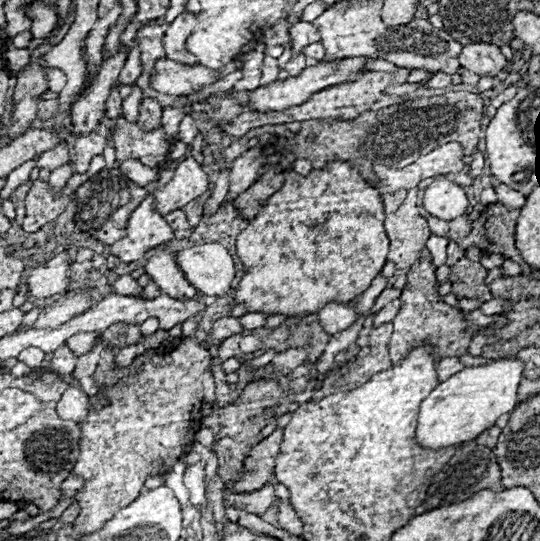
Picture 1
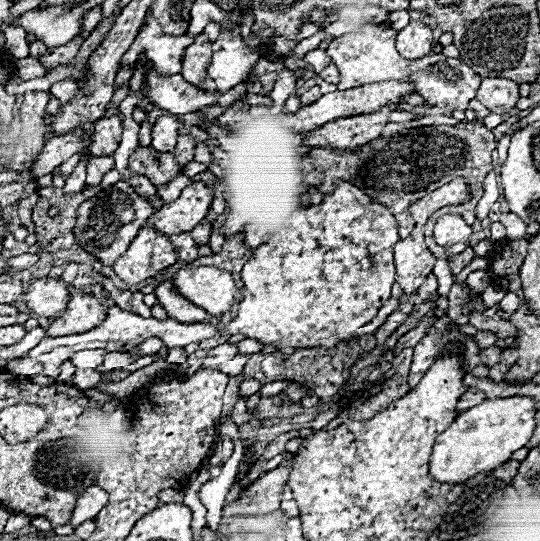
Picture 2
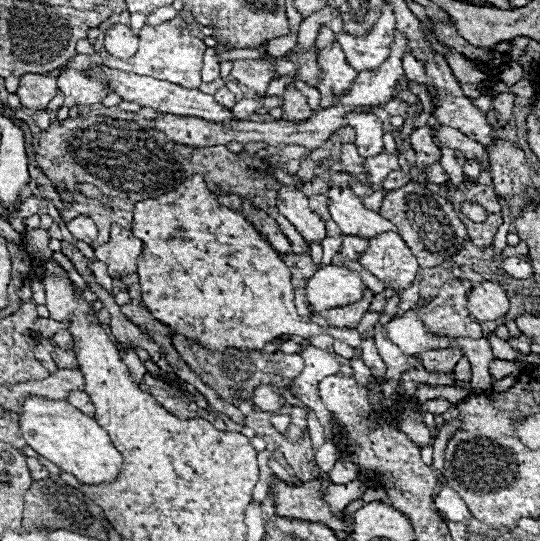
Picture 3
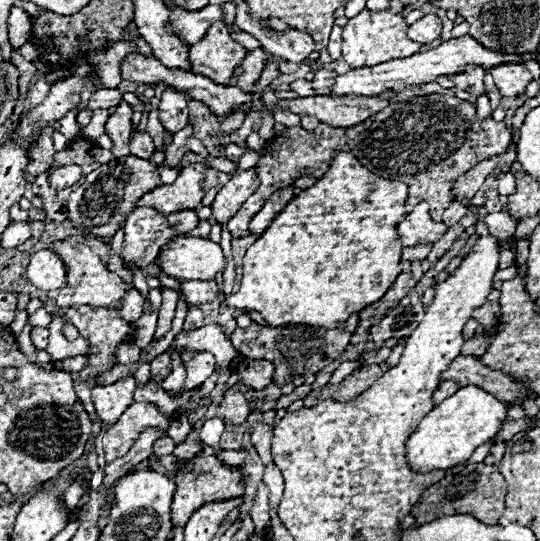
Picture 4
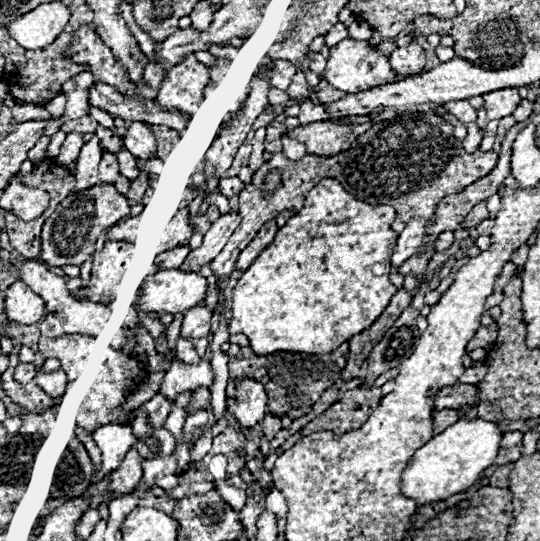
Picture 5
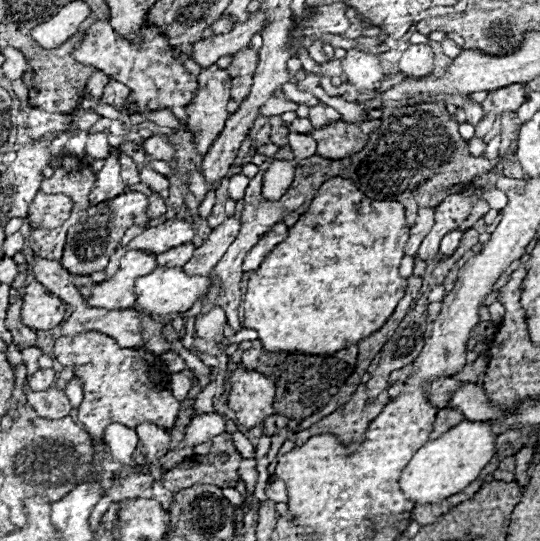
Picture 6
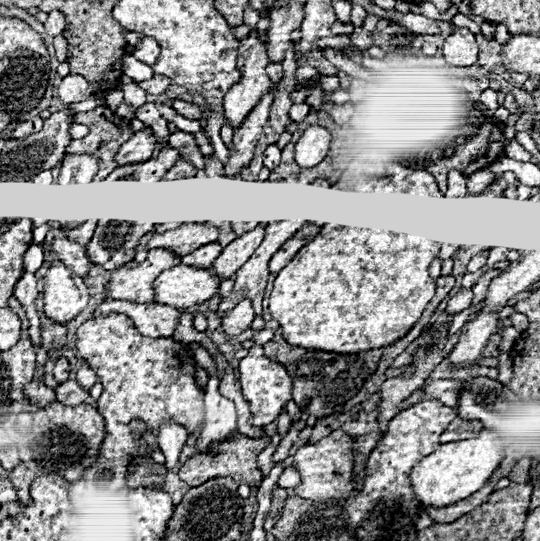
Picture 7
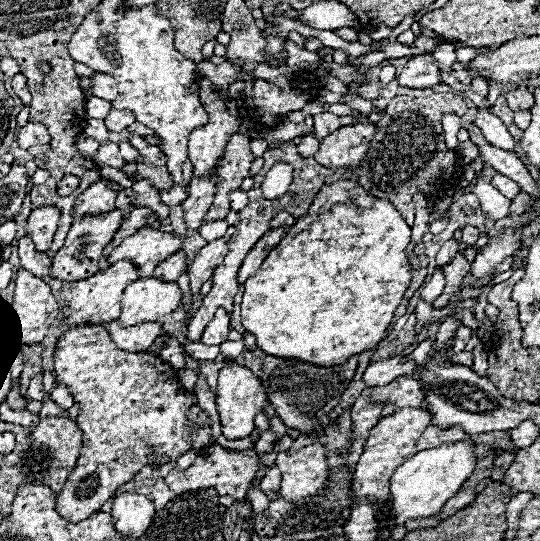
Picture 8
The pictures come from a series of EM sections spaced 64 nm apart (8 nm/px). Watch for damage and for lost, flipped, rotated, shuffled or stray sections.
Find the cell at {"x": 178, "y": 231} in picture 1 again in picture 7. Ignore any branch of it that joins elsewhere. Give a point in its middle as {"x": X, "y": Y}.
{"x": 203, "y": 258}

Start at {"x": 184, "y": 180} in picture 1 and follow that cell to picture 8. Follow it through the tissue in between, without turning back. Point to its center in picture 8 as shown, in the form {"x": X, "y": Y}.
{"x": 150, "y": 248}

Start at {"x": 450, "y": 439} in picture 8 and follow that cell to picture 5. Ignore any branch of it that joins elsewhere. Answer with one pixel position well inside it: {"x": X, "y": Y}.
{"x": 444, "y": 419}

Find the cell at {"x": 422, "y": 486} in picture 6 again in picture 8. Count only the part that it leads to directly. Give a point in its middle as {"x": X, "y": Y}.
{"x": 419, "y": 489}

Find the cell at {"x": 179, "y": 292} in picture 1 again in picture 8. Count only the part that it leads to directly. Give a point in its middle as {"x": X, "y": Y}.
{"x": 217, "y": 332}

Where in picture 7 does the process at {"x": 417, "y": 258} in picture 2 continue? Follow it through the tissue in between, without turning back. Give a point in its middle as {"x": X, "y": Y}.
{"x": 457, "y": 183}

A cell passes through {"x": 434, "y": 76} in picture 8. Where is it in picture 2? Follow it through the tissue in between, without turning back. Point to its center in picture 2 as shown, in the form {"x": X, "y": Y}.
{"x": 416, "y": 41}

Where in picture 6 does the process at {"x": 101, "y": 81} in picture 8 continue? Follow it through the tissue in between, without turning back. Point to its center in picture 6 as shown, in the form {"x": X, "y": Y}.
{"x": 115, "y": 94}

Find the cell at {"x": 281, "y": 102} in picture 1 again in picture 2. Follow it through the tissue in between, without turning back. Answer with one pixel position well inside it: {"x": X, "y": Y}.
{"x": 362, "y": 101}

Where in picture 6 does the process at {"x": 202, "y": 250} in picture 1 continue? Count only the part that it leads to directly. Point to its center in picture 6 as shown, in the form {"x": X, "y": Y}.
{"x": 165, "y": 291}

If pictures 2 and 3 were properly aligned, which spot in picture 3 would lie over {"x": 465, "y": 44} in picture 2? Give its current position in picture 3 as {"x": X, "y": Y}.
{"x": 70, "y": 38}

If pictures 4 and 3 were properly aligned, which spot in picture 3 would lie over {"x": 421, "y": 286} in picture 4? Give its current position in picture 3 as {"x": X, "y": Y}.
{"x": 116, "y": 305}

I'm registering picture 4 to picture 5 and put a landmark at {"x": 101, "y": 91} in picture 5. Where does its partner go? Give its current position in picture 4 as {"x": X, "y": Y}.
{"x": 130, "y": 63}

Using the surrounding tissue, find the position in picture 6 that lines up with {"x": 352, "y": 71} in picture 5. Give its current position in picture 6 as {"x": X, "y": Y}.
{"x": 362, "y": 68}

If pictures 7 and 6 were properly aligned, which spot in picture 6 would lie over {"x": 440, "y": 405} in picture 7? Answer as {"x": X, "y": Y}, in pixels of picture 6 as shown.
{"x": 420, "y": 406}

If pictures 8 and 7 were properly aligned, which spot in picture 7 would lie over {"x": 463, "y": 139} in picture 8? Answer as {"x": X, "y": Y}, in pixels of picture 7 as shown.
{"x": 500, "y": 118}

